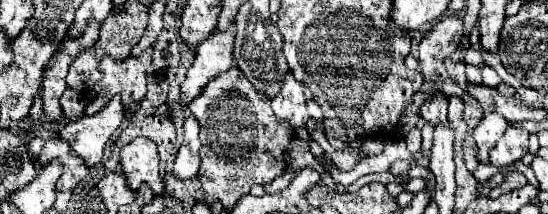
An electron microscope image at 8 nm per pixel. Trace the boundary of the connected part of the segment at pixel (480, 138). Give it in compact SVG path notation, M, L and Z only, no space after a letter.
M486 113L480 119L480 123L474 127L472 137L478 145L480 163L488 163L488 151L492 149L492 145L496 145L496 139L504 135L506 127L508 127L506 119L502 119L502 115L496 115L496 113Z

